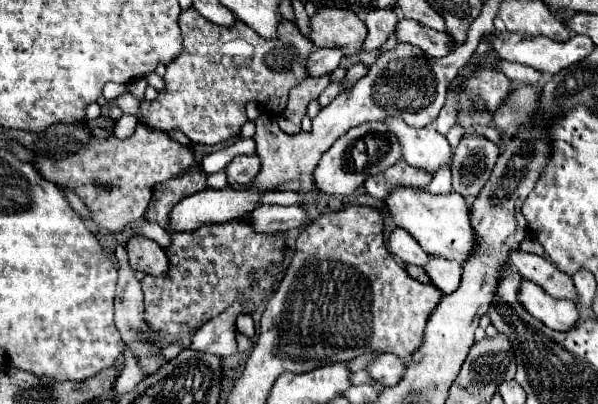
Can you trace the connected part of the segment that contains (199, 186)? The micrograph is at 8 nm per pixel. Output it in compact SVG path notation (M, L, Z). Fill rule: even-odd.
M194 167L194 169L186 171L186 173L170 179L168 183L154 185L152 201L150 201L148 209L146 209L146 219L150 223L158 223L160 227L164 227L168 231L170 211L186 195L194 195L196 191L204 191L208 187L206 179L208 179L208 173L202 171L200 167Z

